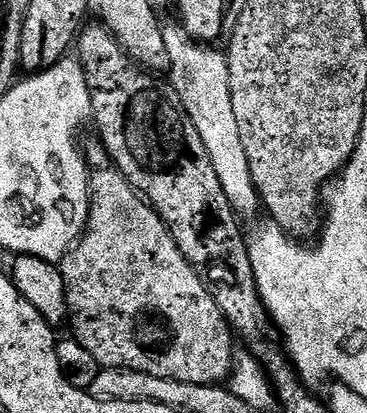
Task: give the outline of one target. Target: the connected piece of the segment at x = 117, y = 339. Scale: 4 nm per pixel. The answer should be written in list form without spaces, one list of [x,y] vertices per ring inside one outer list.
[[[115,167],[100,169],[91,174],[90,177],[90,206],[88,209],[88,223],[80,238],[71,249],[63,254],[59,262],[60,274],[64,276],[66,283],[66,303],[68,304],[67,324],[72,325],[71,336],[98,363],[105,369],[129,369],[138,371],[146,375],[154,375],[158,379],[174,379],[178,383],[198,383],[199,385],[218,385],[227,382],[234,372],[234,360],[232,361],[232,337],[234,339],[234,330],[228,324],[222,311],[219,310],[218,303],[209,293],[209,286],[205,278],[196,272],[196,268],[186,259],[174,241],[174,235],[166,227],[163,219],[152,210],[151,205],[136,192],[128,180],[119,173]]]

